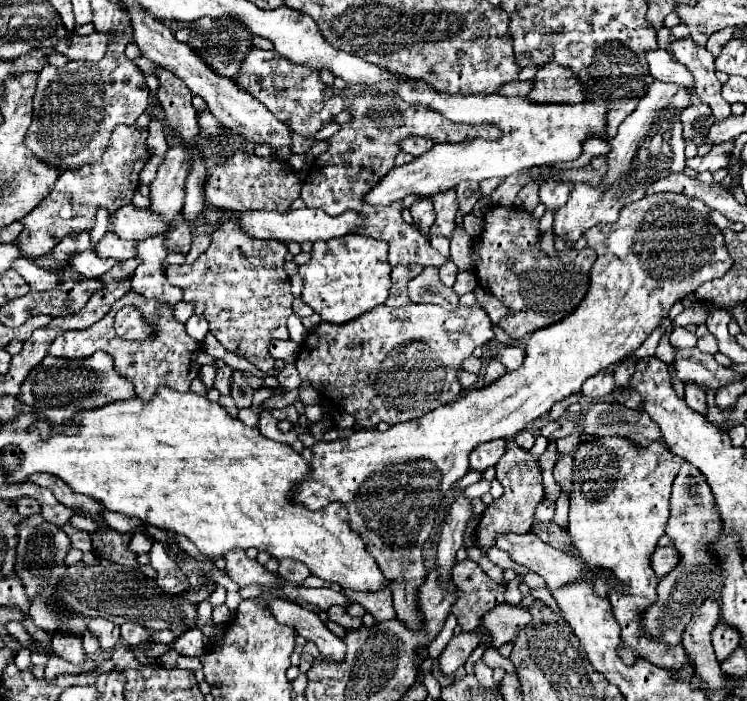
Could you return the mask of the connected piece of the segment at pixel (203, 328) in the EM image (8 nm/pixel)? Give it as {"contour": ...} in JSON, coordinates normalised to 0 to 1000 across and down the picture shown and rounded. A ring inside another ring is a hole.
{"contour":[[[258,448],[258,451],[250,456],[248,471],[250,471],[250,476],[253,476],[256,482],[261,482],[261,485],[266,485],[266,488],[272,491],[272,485],[274,485],[274,479],[277,479],[277,474],[280,474],[280,465],[277,465],[277,456],[274,456],[274,454]]]}

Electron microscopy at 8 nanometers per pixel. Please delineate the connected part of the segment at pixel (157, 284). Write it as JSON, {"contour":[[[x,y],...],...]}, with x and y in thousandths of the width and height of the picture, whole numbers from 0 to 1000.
{"contour":[[[224,331],[216,334],[218,337],[197,337],[194,342],[183,342],[181,368],[189,371],[189,377],[175,394],[175,414],[216,434],[234,437],[245,428],[245,417],[229,408],[218,391],[218,374],[226,365],[226,357],[221,354]]]}

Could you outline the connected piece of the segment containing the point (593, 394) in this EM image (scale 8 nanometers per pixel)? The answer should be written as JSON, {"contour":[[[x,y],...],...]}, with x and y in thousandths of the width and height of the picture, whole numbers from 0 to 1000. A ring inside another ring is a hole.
{"contour":[[[802,531],[802,534],[791,536],[791,539],[780,548],[778,559],[780,559],[780,565],[799,571],[799,568],[810,568],[810,565],[815,565],[815,562],[821,559],[821,548],[823,548],[823,542],[821,542],[818,534],[813,534],[813,531]]]}

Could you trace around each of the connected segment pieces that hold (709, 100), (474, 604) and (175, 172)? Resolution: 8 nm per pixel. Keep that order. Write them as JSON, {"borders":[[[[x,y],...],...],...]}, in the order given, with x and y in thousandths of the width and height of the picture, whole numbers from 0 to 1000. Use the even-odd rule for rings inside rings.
{"borders":[[[[925,54],[904,57],[898,63],[898,74],[930,108],[933,137],[952,151],[957,174],[973,171],[979,165],[979,148],[965,140],[965,117],[957,108],[954,80],[944,68],[936,68]]],[[[612,802],[606,810],[606,833],[612,839],[612,859],[604,873],[612,882],[609,902],[631,902],[641,893],[644,879],[663,862],[673,859],[676,836],[660,830],[639,802]]],[[[232,205],[218,234],[210,240],[210,251],[202,260],[199,300],[210,302],[216,314],[232,314],[242,302],[245,260],[253,243],[253,217],[242,205]]]]}

